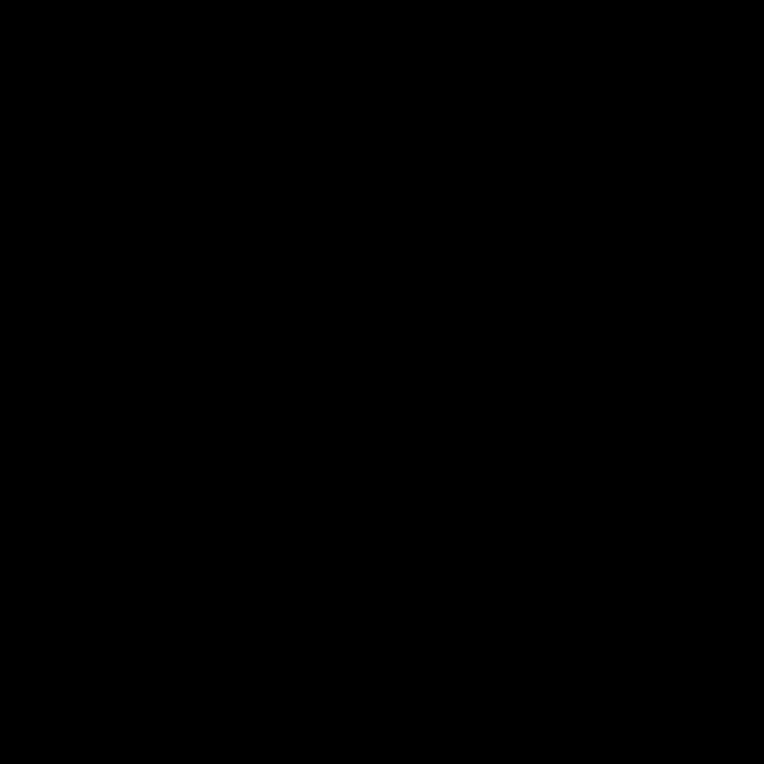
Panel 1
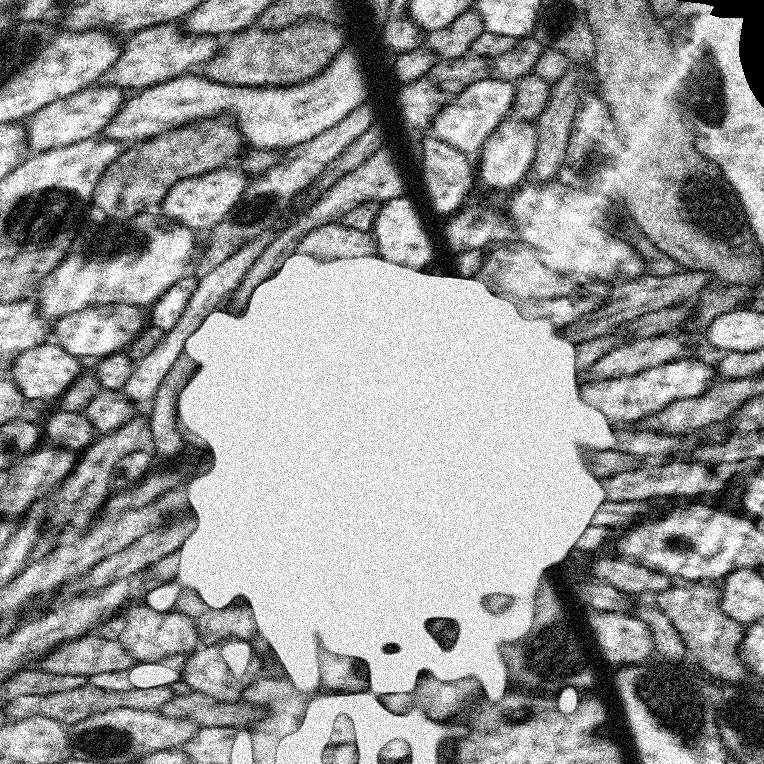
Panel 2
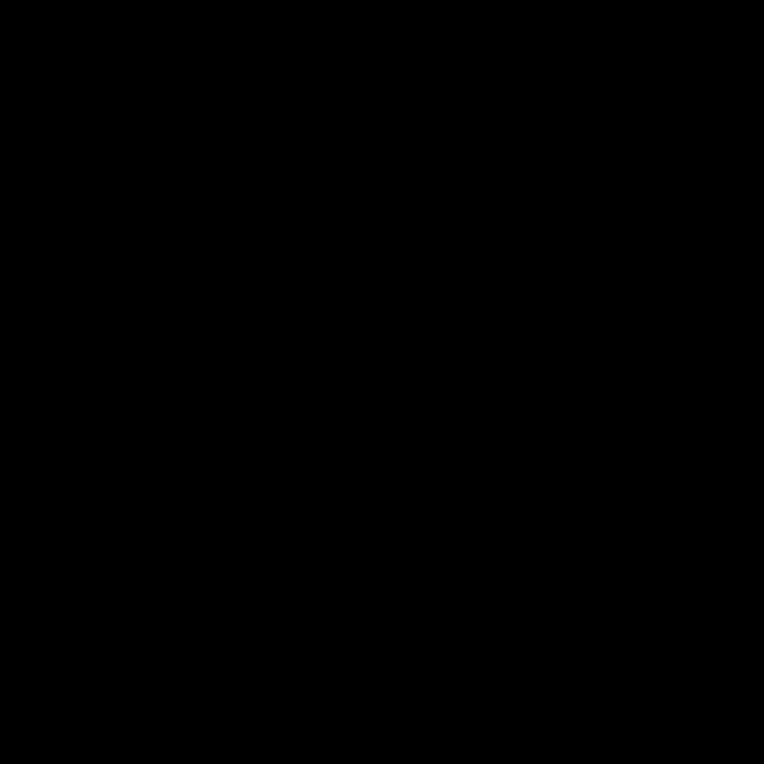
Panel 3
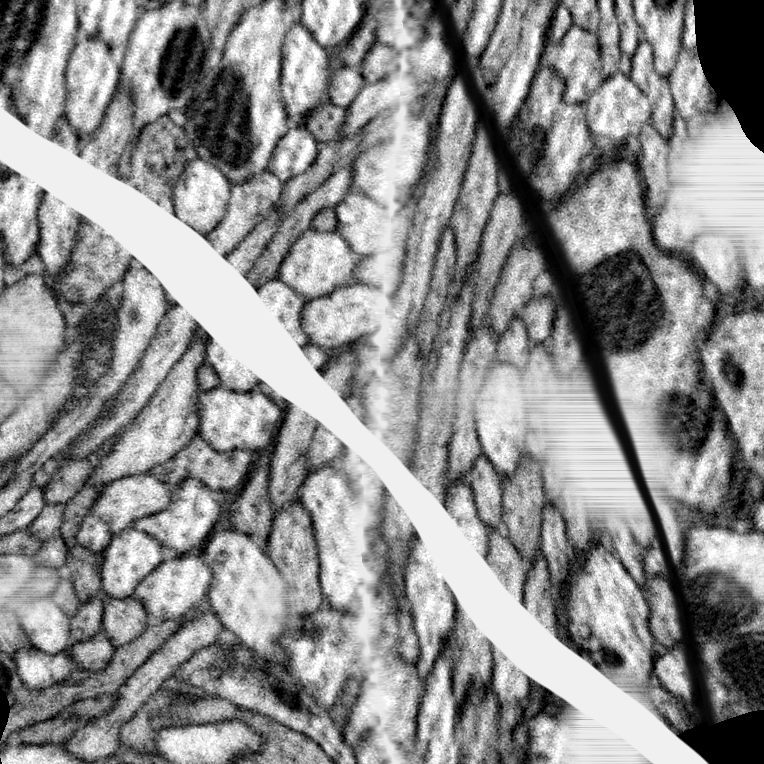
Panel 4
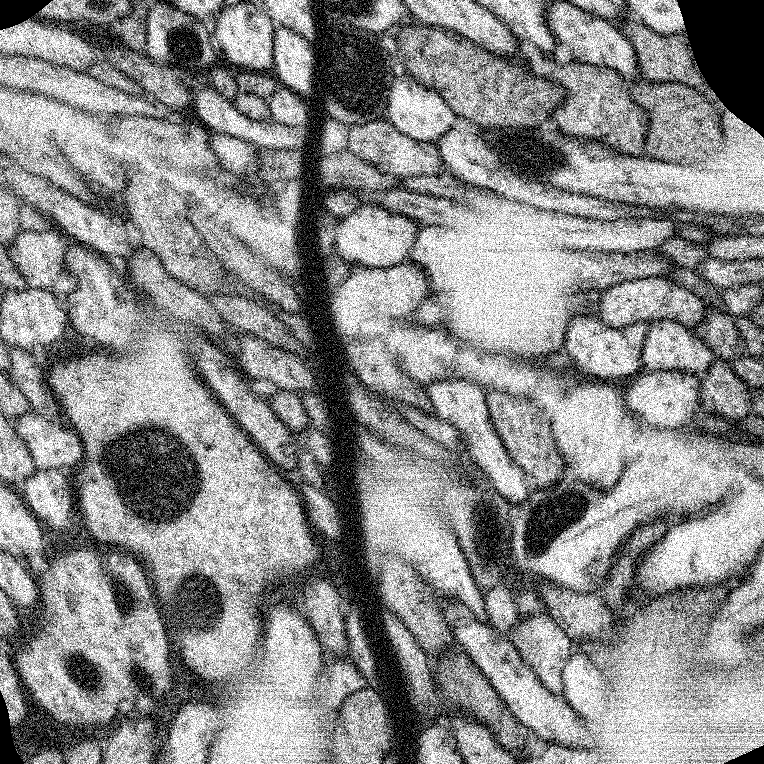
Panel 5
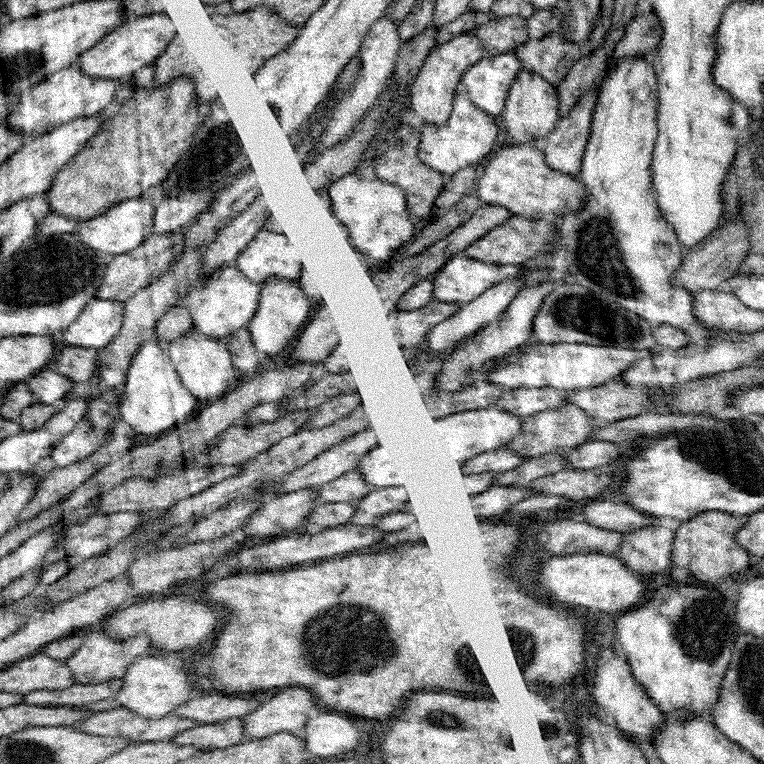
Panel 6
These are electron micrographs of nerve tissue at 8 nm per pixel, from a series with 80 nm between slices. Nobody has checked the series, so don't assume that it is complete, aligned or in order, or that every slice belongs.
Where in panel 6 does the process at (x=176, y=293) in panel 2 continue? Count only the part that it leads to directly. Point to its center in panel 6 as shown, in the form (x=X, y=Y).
(x=99, y=322)

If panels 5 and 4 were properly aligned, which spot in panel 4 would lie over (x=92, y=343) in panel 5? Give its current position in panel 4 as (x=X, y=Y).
(x=581, y=156)

